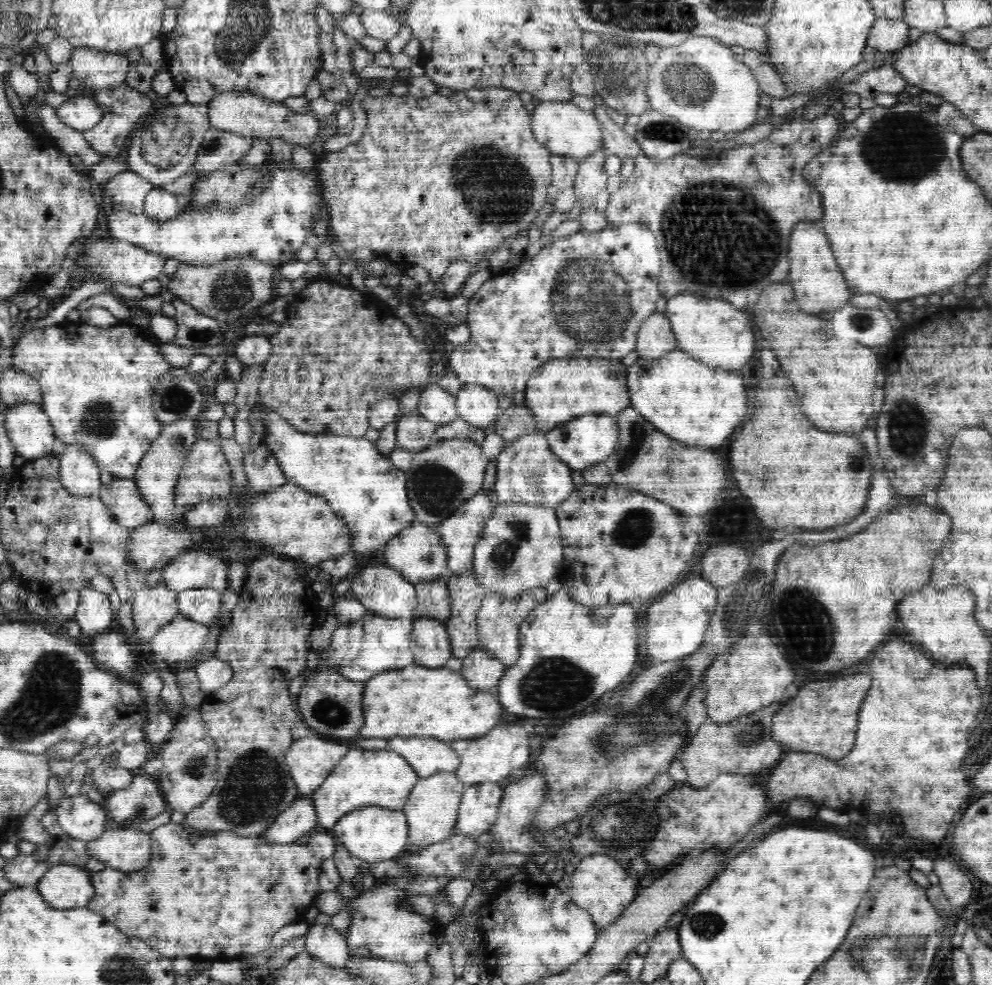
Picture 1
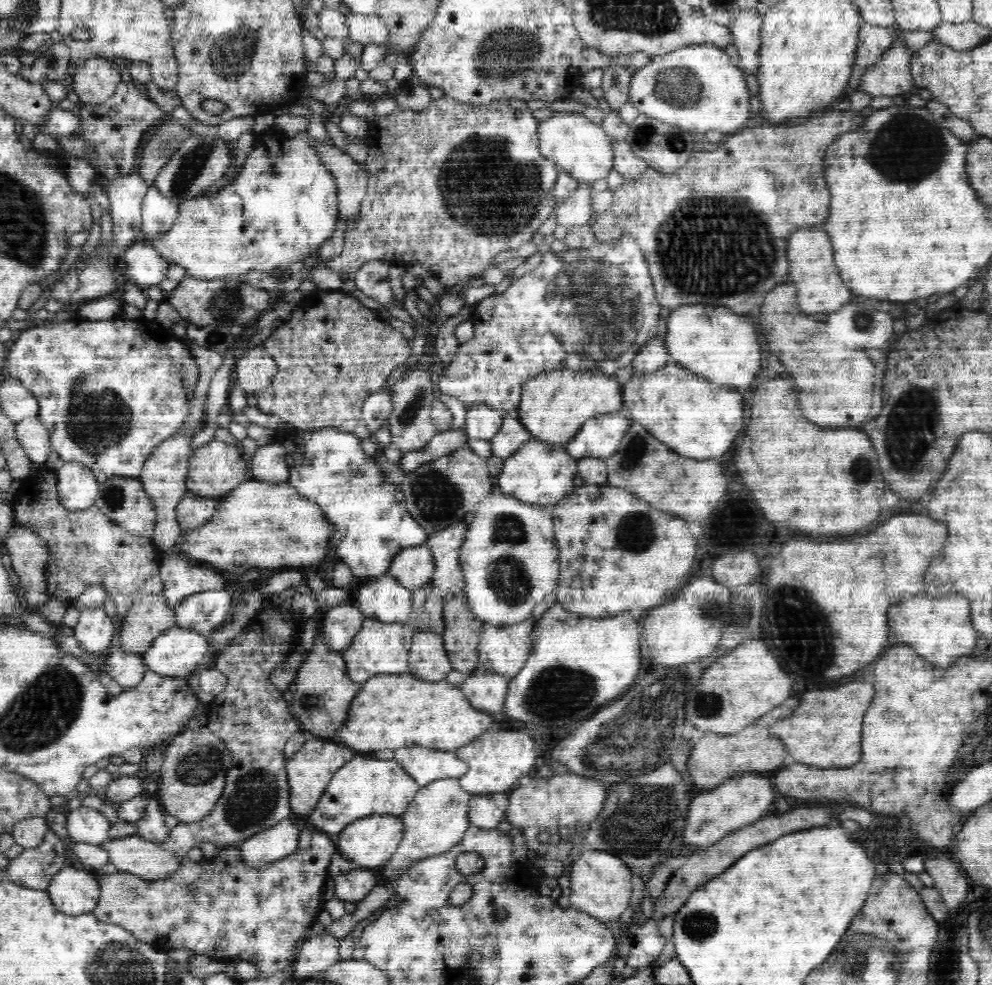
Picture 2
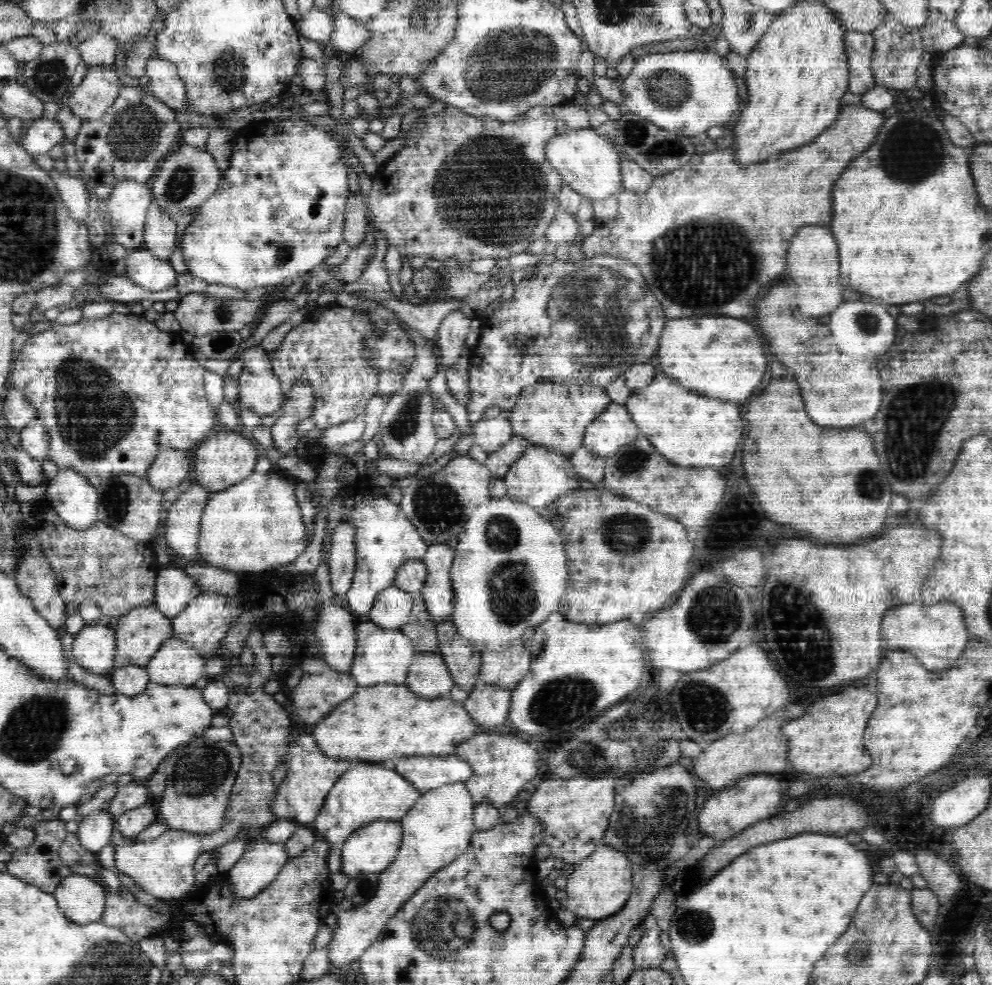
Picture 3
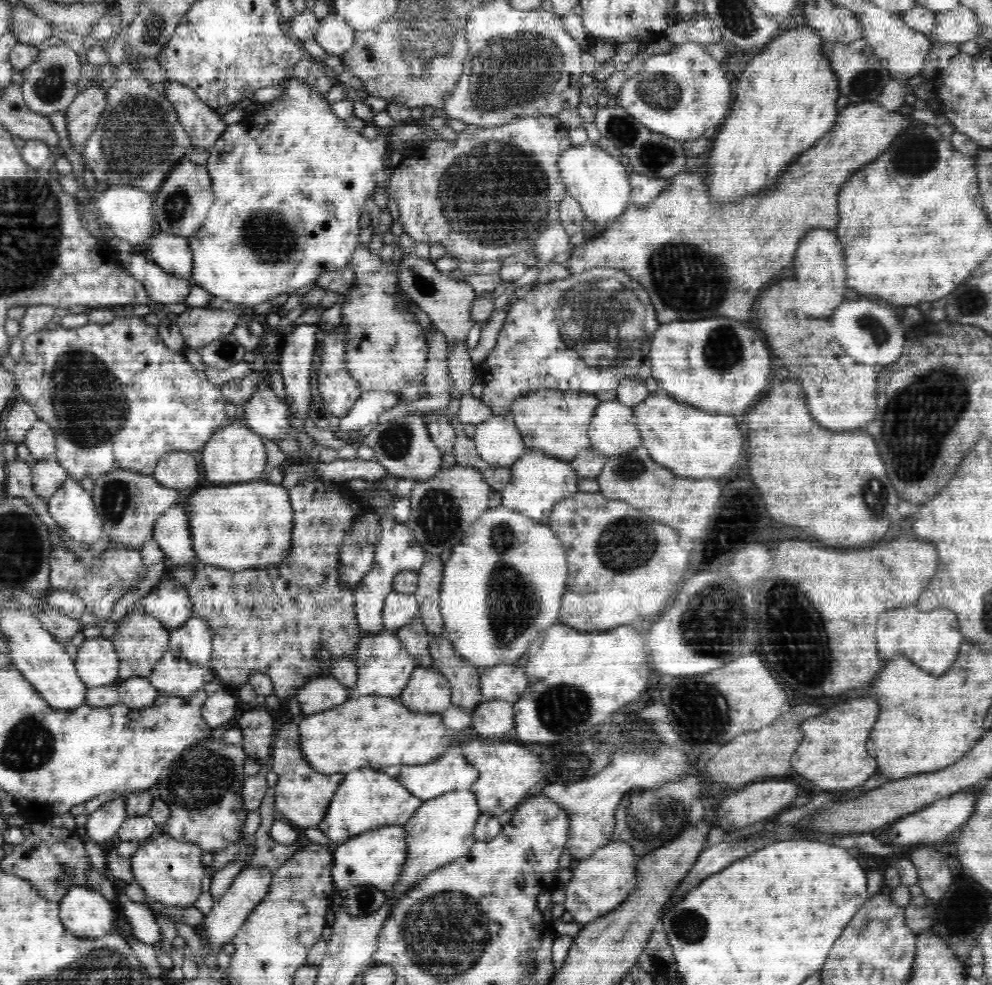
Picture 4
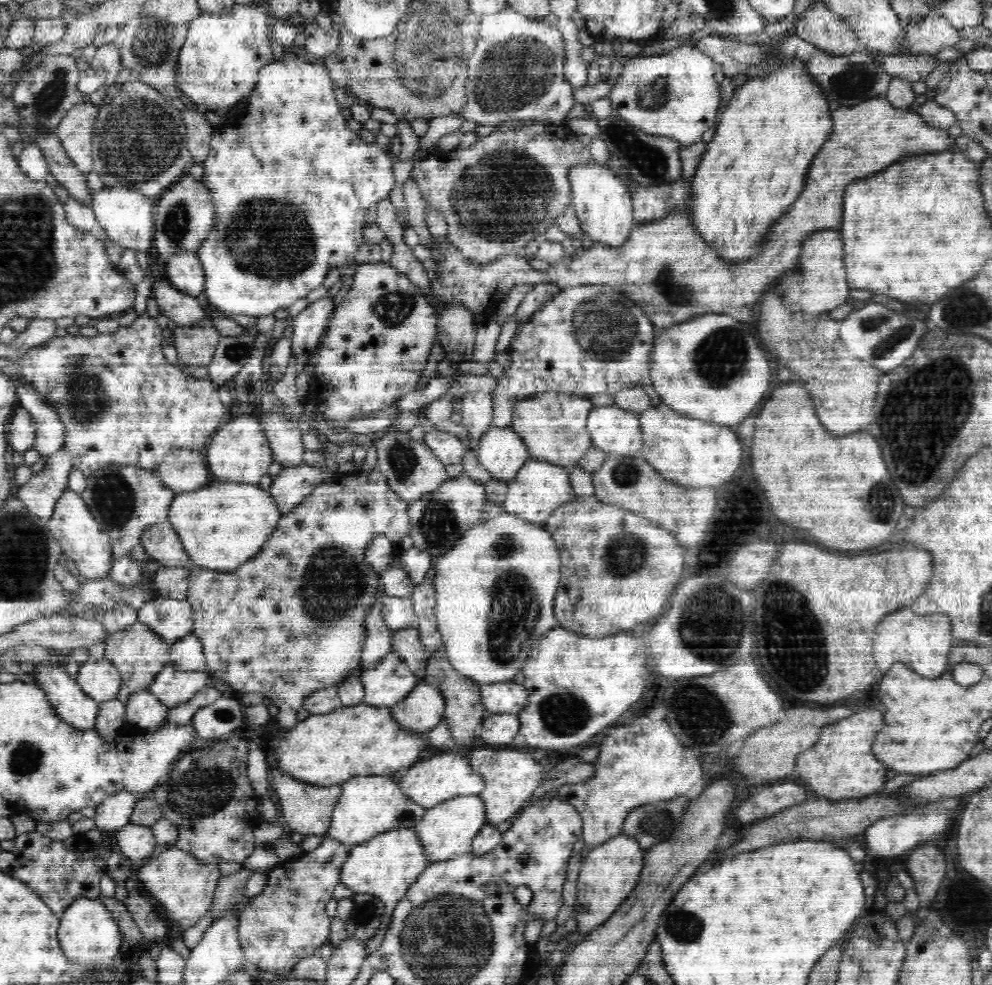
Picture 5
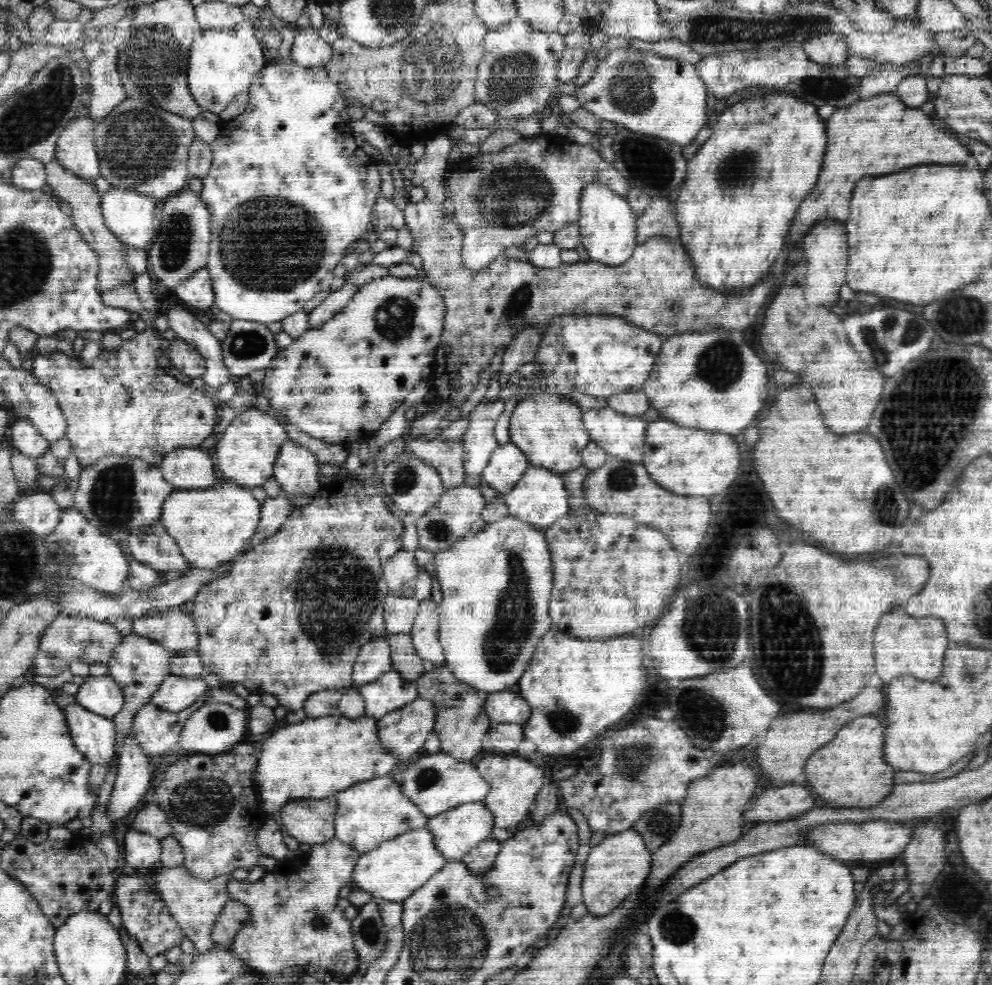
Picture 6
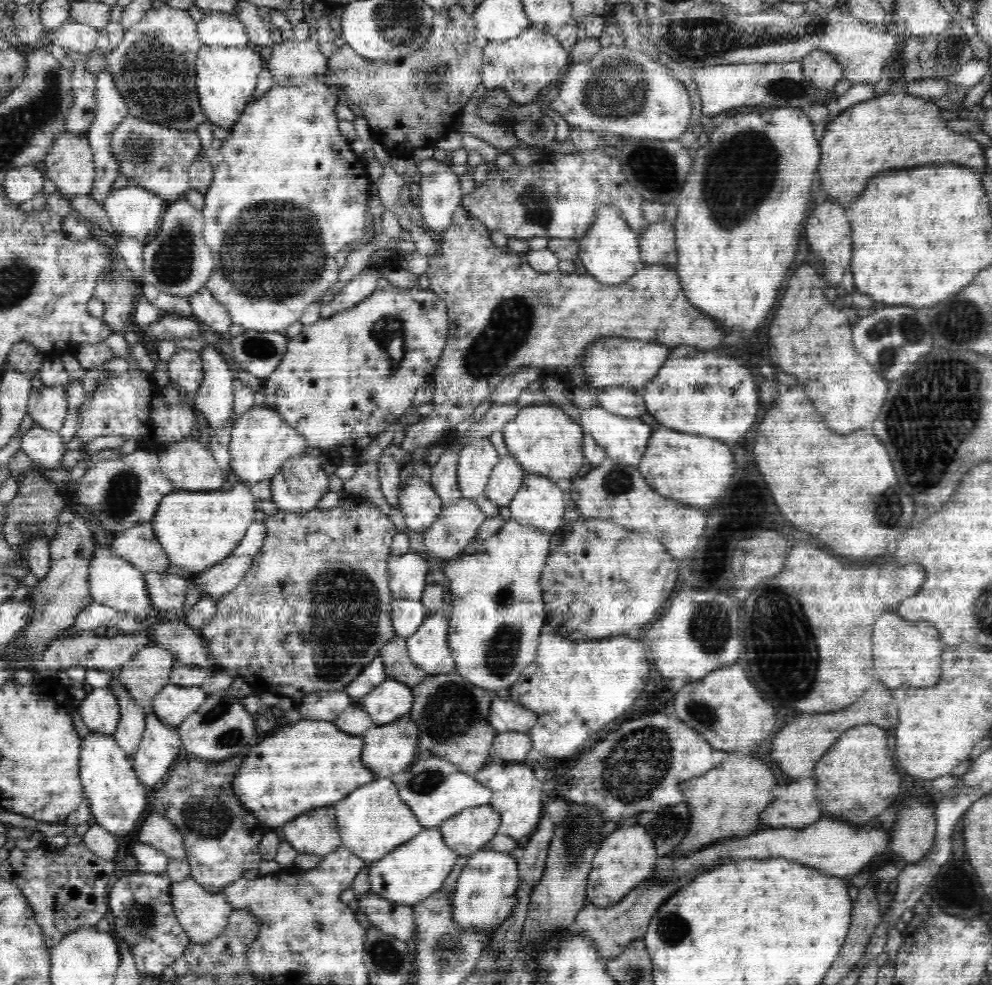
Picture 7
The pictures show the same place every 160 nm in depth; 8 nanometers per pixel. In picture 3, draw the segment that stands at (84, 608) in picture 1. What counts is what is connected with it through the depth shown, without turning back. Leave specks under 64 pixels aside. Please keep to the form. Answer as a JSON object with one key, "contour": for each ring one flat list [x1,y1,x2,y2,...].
{"contour":[[99,620,86,623,75,635,70,654,76,664,95,675,109,676,115,667,115,630]]}

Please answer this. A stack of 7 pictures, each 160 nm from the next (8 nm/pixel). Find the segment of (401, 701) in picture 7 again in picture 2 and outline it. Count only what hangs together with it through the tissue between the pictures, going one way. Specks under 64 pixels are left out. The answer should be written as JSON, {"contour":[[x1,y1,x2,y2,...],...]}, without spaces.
{"contour":[[365,618,356,636,349,642,348,648,342,650,341,653,350,679,357,683,363,683,366,680,370,680,372,676,408,673,411,664,409,648,412,644,413,634,413,628,407,622,386,623,372,618]]}

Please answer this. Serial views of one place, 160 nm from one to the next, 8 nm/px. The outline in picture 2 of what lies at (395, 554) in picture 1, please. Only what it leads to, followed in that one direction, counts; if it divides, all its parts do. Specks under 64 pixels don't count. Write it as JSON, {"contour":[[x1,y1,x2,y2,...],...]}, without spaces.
{"contour":[[426,541,418,545,406,545,392,558,388,574,413,591,430,584,434,563,431,547]]}

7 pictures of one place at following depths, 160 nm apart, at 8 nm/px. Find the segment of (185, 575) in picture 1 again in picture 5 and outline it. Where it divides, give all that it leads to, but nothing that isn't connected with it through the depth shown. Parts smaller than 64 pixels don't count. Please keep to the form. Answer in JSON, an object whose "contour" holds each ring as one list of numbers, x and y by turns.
{"contour":[[164,597,162,600,148,600,140,606,137,620,144,621,168,644,193,633,191,604,184,598]]}

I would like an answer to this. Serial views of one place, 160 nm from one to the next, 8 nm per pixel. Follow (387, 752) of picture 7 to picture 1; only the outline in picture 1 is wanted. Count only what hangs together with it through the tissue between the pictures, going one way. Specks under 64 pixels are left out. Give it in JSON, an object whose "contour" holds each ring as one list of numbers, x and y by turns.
{"contour":[[434,617,413,620,411,649,415,665,430,669,446,667,451,657,447,625]]}

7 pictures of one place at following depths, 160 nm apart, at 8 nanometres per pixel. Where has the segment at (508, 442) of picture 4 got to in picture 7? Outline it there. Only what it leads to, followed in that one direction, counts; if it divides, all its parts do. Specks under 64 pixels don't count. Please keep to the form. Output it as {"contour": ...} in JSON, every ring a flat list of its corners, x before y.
{"contour":[[511,454,499,457,490,478,488,478,488,484,486,484,483,494,499,508,509,507,526,475,519,462,516,462]]}

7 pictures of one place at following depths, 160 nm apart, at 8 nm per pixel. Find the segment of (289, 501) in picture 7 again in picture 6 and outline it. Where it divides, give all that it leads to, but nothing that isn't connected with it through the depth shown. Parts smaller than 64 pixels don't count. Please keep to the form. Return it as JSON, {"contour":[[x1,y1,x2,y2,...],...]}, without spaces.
{"contour":[[284,440,281,452,278,453,273,477,282,491,307,494,313,497,321,489,320,465,316,454,304,446,294,444,292,440]]}

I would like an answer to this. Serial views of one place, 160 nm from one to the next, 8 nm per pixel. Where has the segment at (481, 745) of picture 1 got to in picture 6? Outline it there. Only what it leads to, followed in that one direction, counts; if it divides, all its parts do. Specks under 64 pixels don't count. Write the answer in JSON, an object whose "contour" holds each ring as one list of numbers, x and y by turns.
{"contour":[[498,753,481,759,476,768,491,788,488,796,484,798,484,803,493,814,495,826,506,829,517,827,522,820,530,817,533,802,547,782,539,767,530,760,520,758,518,754]]}

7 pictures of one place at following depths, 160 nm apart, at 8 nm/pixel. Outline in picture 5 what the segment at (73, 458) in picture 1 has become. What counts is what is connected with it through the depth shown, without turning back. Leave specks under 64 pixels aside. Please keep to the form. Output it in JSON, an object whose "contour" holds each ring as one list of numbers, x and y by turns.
{"contour":[[67,488,56,500,47,524,52,536,60,543,61,552,74,563,74,569,82,578,91,581,108,576,113,559,111,539,103,532,82,496]]}

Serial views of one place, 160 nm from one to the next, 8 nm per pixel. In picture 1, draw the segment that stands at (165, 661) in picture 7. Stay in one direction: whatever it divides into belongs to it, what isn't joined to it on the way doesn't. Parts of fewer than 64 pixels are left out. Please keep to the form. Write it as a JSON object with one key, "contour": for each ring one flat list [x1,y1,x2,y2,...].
{"contour":[[163,583,138,590,134,595,132,618,135,636,149,640,179,613,177,592]]}

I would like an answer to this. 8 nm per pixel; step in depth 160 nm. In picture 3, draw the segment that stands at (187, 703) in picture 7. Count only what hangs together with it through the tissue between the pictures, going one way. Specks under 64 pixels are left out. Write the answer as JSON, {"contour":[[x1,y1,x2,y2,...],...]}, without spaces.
{"contour":[[172,636,161,642,145,668,156,684,194,686,204,674,207,658,190,641]]}

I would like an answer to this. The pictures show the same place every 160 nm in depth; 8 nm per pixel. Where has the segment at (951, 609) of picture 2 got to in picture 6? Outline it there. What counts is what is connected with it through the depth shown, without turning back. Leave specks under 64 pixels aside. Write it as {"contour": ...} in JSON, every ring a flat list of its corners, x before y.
{"contour":[[904,608,880,617,874,634,874,650,876,650,876,674,882,678,884,684,902,674,910,674,920,680,936,680,940,676,950,644,946,625,942,622,943,620,936,616,908,616]]}

